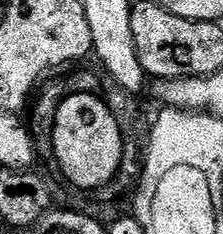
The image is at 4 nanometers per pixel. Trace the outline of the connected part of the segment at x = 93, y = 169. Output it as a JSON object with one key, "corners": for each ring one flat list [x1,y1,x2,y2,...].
{"corners":[[72,94,56,110,52,121,54,156,62,172,78,188,97,190,109,184,122,161,118,117,98,94]]}

